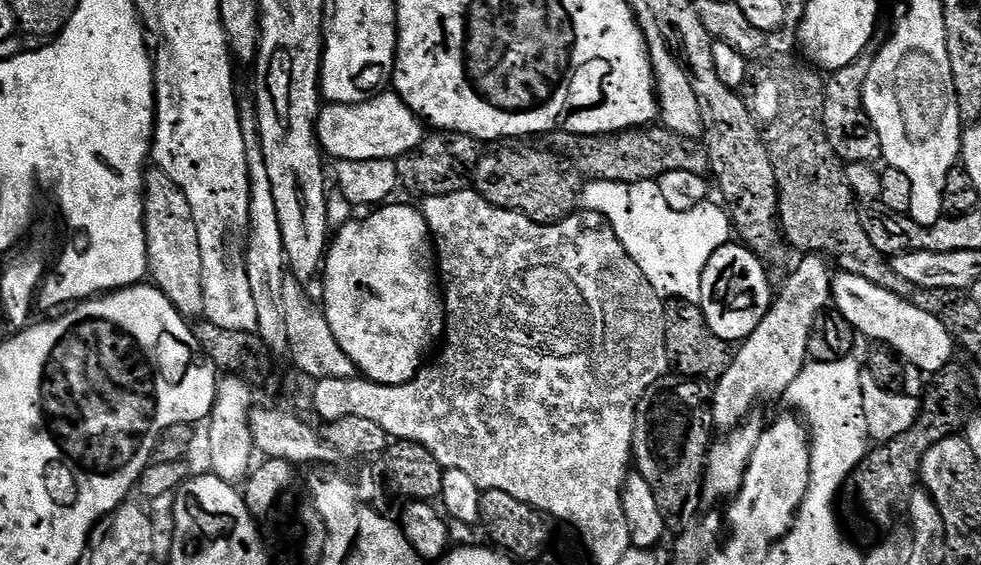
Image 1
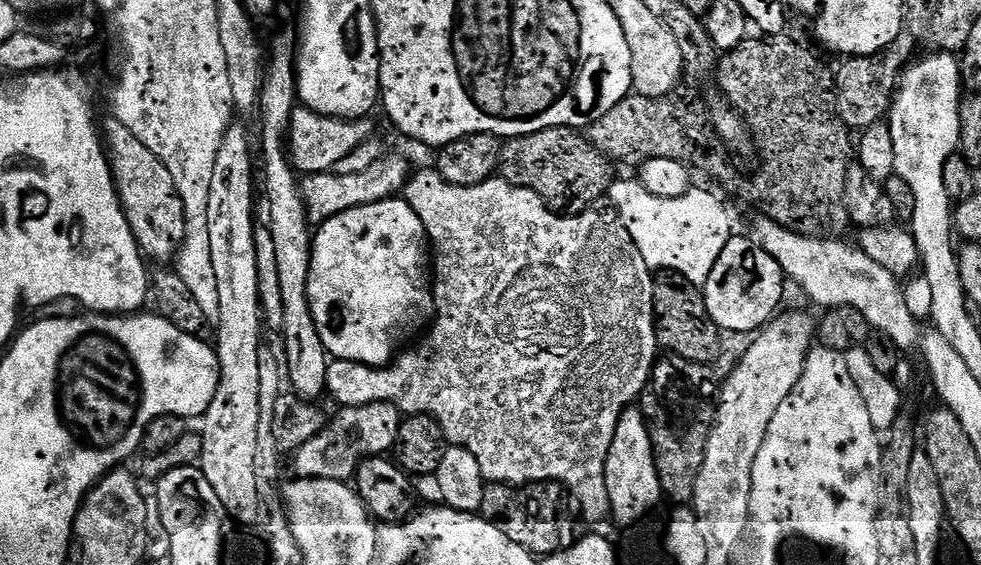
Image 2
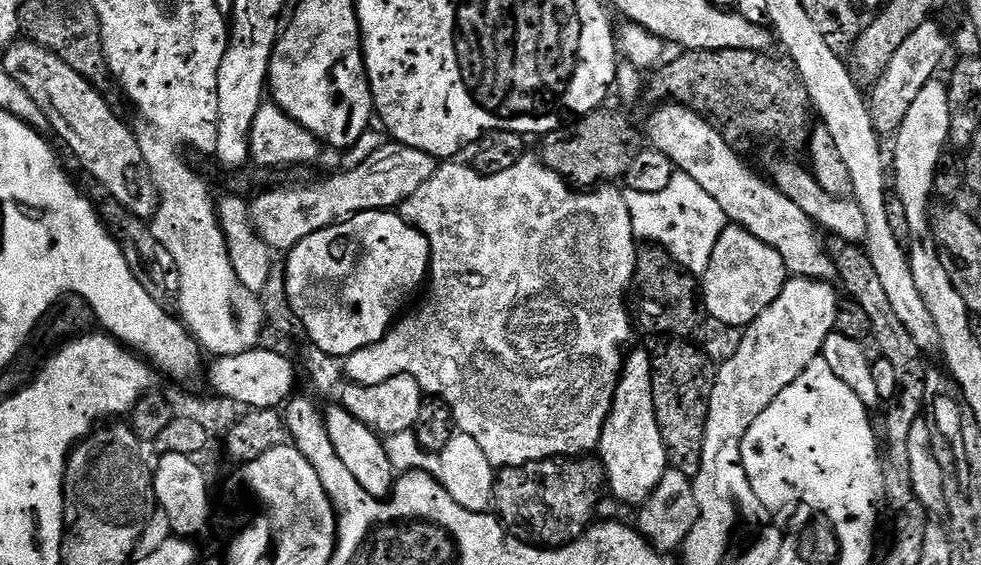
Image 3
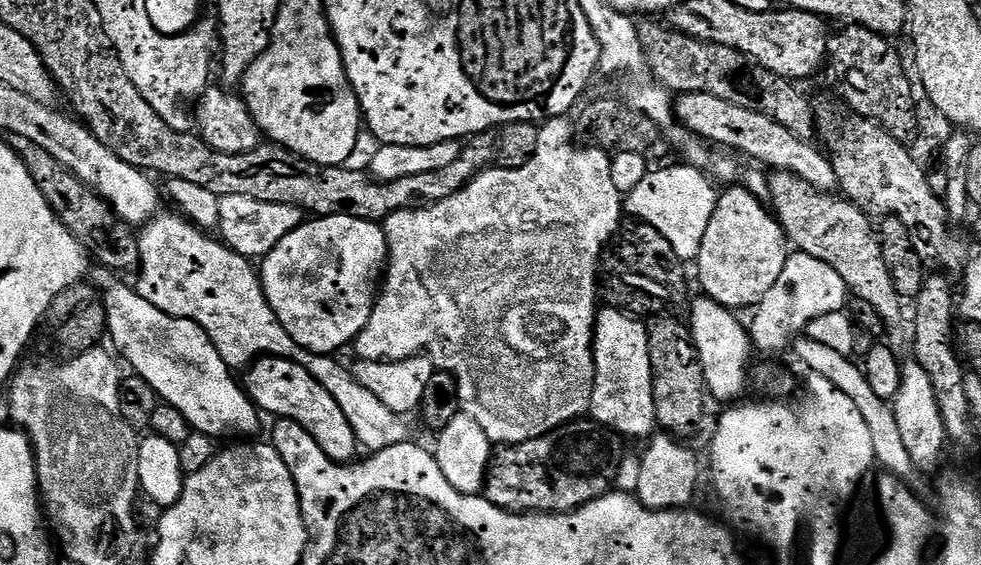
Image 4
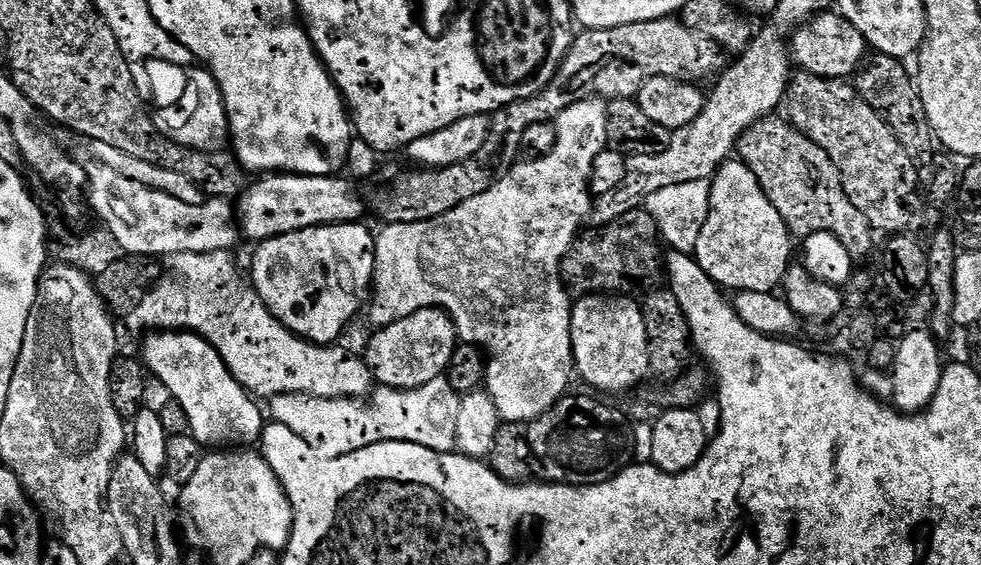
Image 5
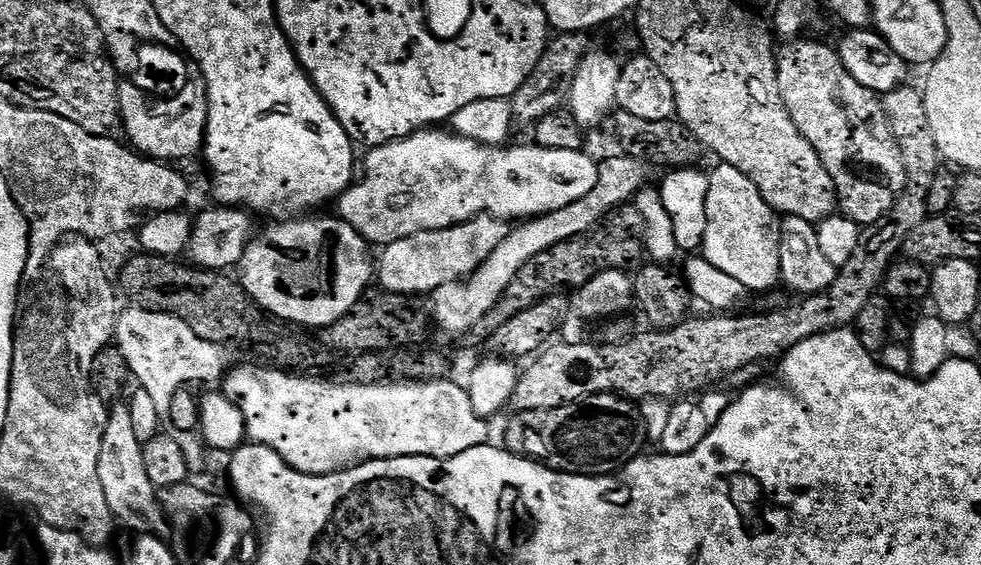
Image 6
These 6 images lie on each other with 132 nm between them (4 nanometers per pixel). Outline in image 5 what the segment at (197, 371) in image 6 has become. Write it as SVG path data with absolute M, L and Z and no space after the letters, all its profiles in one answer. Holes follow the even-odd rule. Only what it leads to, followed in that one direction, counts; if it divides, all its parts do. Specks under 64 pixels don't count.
M231 251L206 254L178 254L167 261L167 278L161 279L145 292L142 302L128 313L126 320L136 328L147 330L179 330L194 332L215 346L224 364L232 369L243 388L249 393L261 392L265 398L281 396L287 392L300 392L303 396L317 396L323 400L355 400L373 391L374 381L363 355L347 352L341 346L321 346L303 339L280 324L262 302L262 298L247 279L240 277L240 268Z

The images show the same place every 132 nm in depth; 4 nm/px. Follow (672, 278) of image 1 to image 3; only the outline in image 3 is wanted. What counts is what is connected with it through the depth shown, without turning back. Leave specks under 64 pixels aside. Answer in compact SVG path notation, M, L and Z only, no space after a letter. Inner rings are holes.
M676 172L670 178L666 190L652 194L641 192L624 192L626 210L630 210L632 235L640 242L651 242L665 248L673 258L693 276L703 277L710 264L710 254L726 227L726 217L722 206L694 182L684 172Z

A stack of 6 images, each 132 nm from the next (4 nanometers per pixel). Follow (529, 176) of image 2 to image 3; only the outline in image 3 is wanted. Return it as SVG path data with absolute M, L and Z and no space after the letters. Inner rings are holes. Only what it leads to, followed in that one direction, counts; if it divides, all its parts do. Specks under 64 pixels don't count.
M597 110L589 116L579 117L572 129L547 132L539 141L539 159L554 170L569 185L580 190L591 190L605 182L616 182L630 170L630 162L642 150L642 132L635 128L620 112Z

